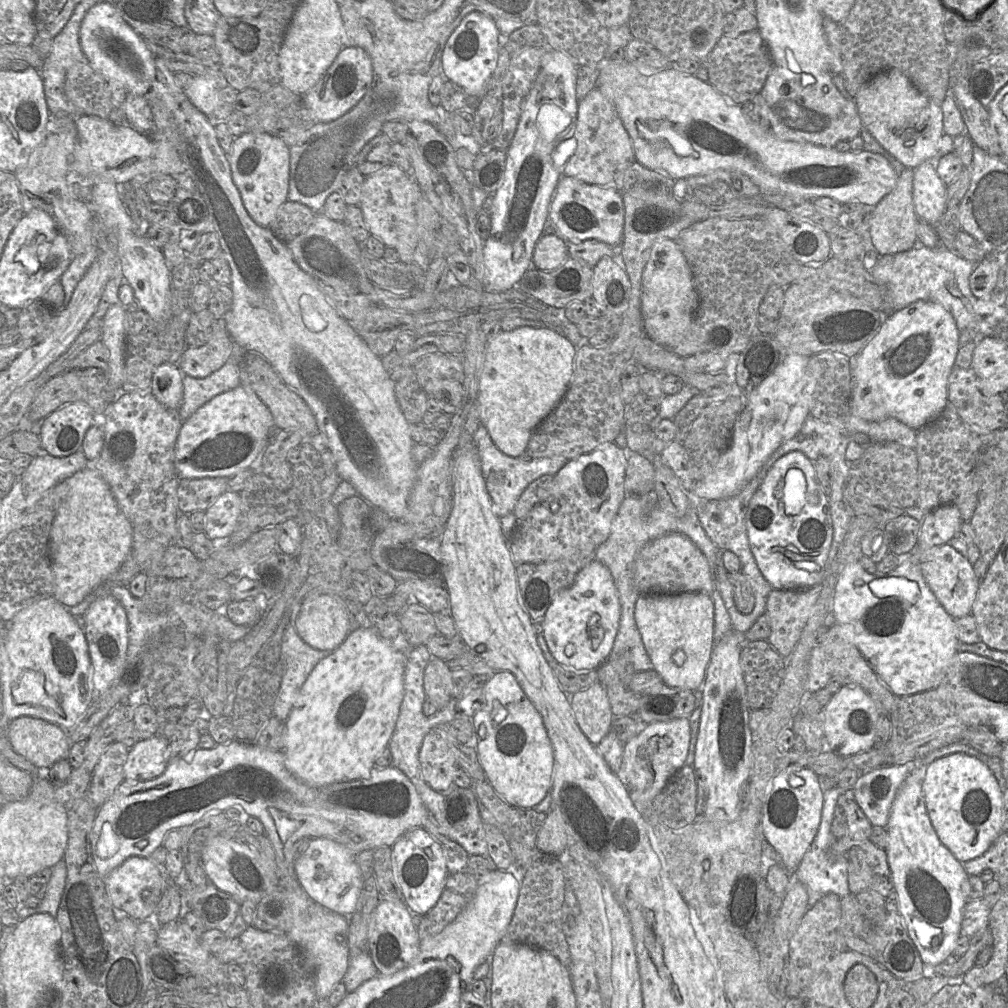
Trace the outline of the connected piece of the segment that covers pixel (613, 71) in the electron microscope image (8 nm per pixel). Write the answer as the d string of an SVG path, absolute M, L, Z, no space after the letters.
M604 58L598 64L596 88L616 107L631 137L636 161L674 180L724 169L745 174L764 193L782 193L809 201L825 196L841 204L858 202L865 206L875 206L896 186L898 174L884 156L864 149L840 152L835 147L781 140L769 128L749 119L740 105L728 104L709 82L695 75L685 74L677 68L644 75L629 60L616 62Z

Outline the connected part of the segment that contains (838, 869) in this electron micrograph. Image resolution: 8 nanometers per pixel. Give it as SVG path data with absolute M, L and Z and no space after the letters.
M834 787L824 791L821 822L817 834L801 860L794 878L803 883L808 892L808 908L814 906L819 900L828 894L835 894L840 898L852 895L848 885L848 860L847 856L832 856L830 847L836 838L831 833L831 823L837 799L843 794L843 789Z

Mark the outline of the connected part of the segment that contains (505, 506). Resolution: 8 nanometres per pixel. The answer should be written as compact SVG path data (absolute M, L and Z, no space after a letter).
M482 424L478 426L472 440L480 458L482 475L494 513L499 518L514 511L518 499L530 483L544 475L554 476L568 461L562 456L533 458L530 462L522 462L518 458L510 457L497 448Z

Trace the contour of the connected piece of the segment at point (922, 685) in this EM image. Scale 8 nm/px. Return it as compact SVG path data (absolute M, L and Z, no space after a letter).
M913 553L902 558L898 567L886 574L870 574L859 561L849 563L836 585L833 614L835 624L827 637L839 637L853 644L880 680L898 697L934 689L942 680L942 672L958 652L955 620L927 585Z

